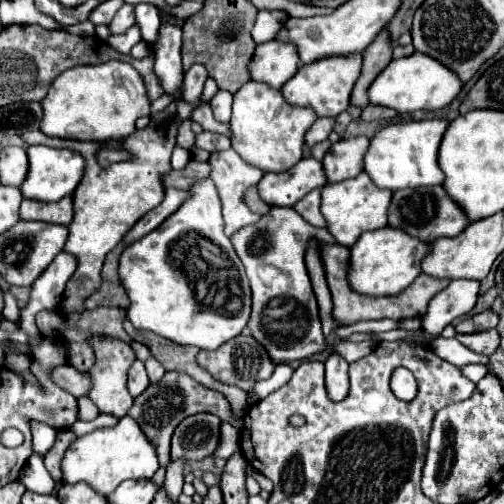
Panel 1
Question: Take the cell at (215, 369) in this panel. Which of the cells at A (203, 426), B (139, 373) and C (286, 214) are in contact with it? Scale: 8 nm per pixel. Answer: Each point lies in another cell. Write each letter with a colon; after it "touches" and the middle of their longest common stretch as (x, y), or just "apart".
A: apart
B: apart
C: touches (262, 345)

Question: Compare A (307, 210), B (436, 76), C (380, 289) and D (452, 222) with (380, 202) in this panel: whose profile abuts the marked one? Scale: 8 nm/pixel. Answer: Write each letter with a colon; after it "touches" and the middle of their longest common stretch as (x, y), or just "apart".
A: touches (320, 209)
B: apart
C: touches (367, 231)
D: touches (387, 209)

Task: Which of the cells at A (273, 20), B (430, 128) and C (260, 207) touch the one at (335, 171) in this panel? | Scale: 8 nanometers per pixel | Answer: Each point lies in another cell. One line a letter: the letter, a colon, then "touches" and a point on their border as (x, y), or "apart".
A: apart
B: touches (364, 154)
C: apart

